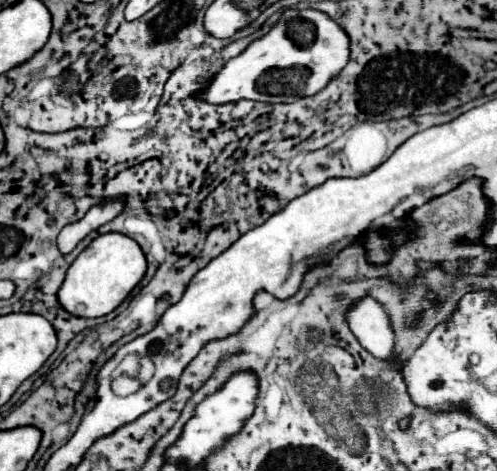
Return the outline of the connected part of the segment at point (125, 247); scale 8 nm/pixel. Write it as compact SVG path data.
M105 233L91 241L87 249L67 269L65 281L57 293L61 307L75 317L103 317L111 313L133 291L147 271L141 247L121 233Z

